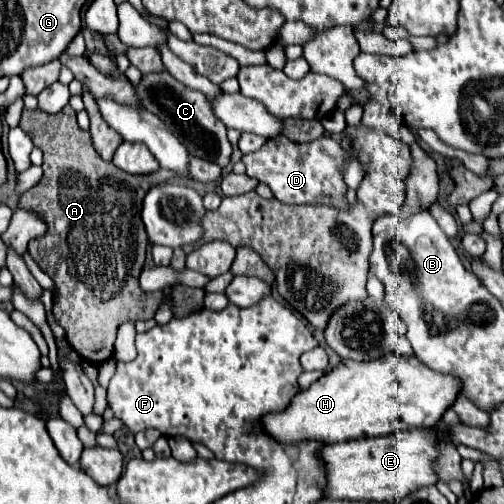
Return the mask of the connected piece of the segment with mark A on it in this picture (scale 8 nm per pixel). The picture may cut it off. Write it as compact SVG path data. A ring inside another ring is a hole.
M70 106L60 110L58 114L46 114L40 110L26 110L20 118L20 128L28 132L34 146L42 150L44 154L44 176L40 184L22 194L18 198L18 208L36 212L48 226L46 234L34 240L34 250L30 250L32 258L42 266L42 270L52 278L56 296L54 296L54 318L64 328L68 344L84 358L90 360L92 366L100 368L104 360L112 358L114 352L114 340L118 334L118 328L124 322L138 322L154 318L160 304L170 304L174 318L184 318L196 310L202 310L204 302L204 290L202 288L178 288L172 290L172 294L164 296L164 292L152 292L146 294L140 290L138 278L146 260L146 248L148 248L148 236L144 232L144 222L140 220L140 208L146 192L162 184L170 178L174 178L174 172L158 170L154 174L144 176L132 176L116 168L114 164L104 162L96 150L92 148L90 132L84 132L76 124L76 114Z

